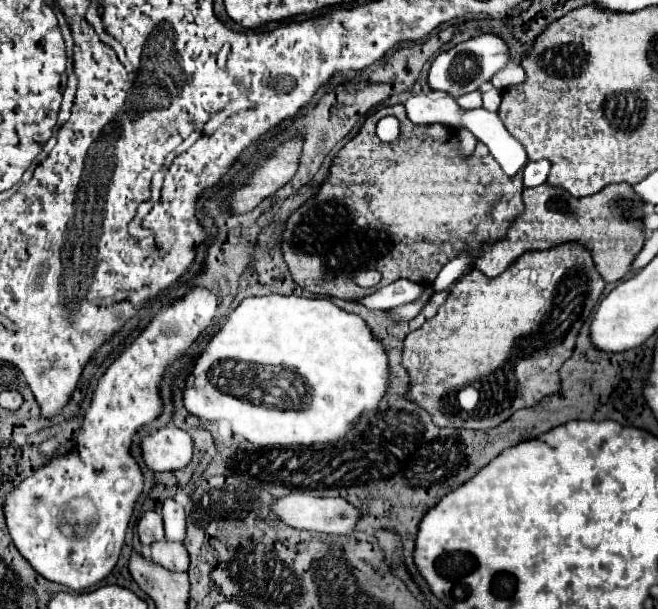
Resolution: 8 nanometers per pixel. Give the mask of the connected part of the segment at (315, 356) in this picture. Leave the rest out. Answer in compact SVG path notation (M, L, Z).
M270 293L264 297L246 297L224 321L224 325L220 327L220 331L210 339L210 343L206 345L206 349L198 355L192 375L184 387L184 407L188 409L190 415L206 419L206 421L226 421L230 423L230 429L234 435L244 437L246 441L250 441L252 445L258 447L278 447L278 445L314 445L314 443L332 443L342 439L356 423L358 419L368 413L374 411L380 403L380 399L386 393L388 387L388 377L390 377L390 369L388 369L388 357L386 351L382 349L382 343L372 335L372 331L368 329L368 325L364 323L362 317L352 315L342 311L340 307L336 307L330 299L308 299L308 297L298 297L298 295L278 295L278 293Z

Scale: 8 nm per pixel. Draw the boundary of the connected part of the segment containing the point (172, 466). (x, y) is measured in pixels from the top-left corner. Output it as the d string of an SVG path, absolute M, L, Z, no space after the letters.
M166 425L140 439L142 459L152 471L178 471L192 459L192 439L186 431Z

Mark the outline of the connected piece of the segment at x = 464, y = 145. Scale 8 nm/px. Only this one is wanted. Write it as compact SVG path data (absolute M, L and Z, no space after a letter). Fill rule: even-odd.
M458 127L456 135L458 135L458 141L460 141L460 153L464 157L470 157L474 147L476 147L476 143L478 143L478 139L468 129L464 129L464 127Z

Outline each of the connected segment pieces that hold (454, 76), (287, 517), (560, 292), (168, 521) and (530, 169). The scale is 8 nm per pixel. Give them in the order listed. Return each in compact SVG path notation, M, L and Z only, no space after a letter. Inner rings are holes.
M486 33L486 35L480 35L480 37L468 39L464 43L458 43L450 51L440 53L432 61L432 67L430 67L430 73L428 73L428 87L434 89L434 91L450 93L454 99L458 99L460 95L472 93L482 83L490 81L492 75L496 75L504 65L508 65L508 61L510 61L508 45L498 35Z
M296 493L296 495L284 495L274 499L270 507L272 513L292 529L318 531L328 535L348 535L356 529L356 523L360 521L360 511L340 497L314 497L308 493Z
M564 243L546 251L526 251L504 273L488 279L478 269L450 285L446 303L420 329L404 339L402 363L410 375L406 399L432 415L432 423L452 429L492 429L514 411L536 405L542 397L560 389L558 369L572 355L582 323L604 291L604 281L594 267L586 247ZM472 385L480 393L476 409L464 411L458 405L458 391Z
M174 499L162 501L162 517L164 517L166 539L182 541L186 535L186 517L182 505L178 505Z
M530 161L530 163L526 163L524 173L522 173L524 187L536 187L536 185L546 183L550 167L552 165L548 161Z

